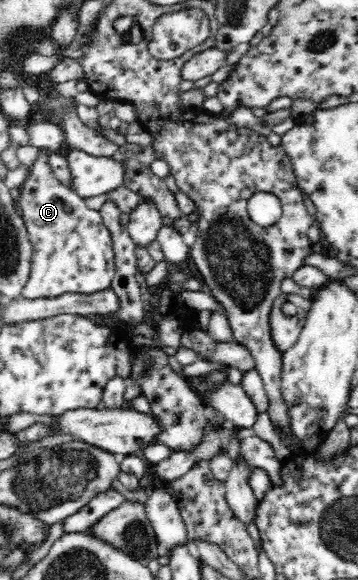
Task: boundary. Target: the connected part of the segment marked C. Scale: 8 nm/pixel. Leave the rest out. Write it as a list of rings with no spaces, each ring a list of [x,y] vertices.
[[[38,149],[34,161],[24,184],[20,188],[18,197],[19,214],[25,221],[30,232],[31,243],[34,244],[33,270],[30,279],[23,288],[24,298],[52,298],[65,292],[97,293],[111,288],[116,272],[116,255],[112,242],[112,235],[105,224],[99,211],[89,209],[86,201],[68,189],[68,185],[60,182],[53,171],[49,170],[49,157],[52,151]]]

